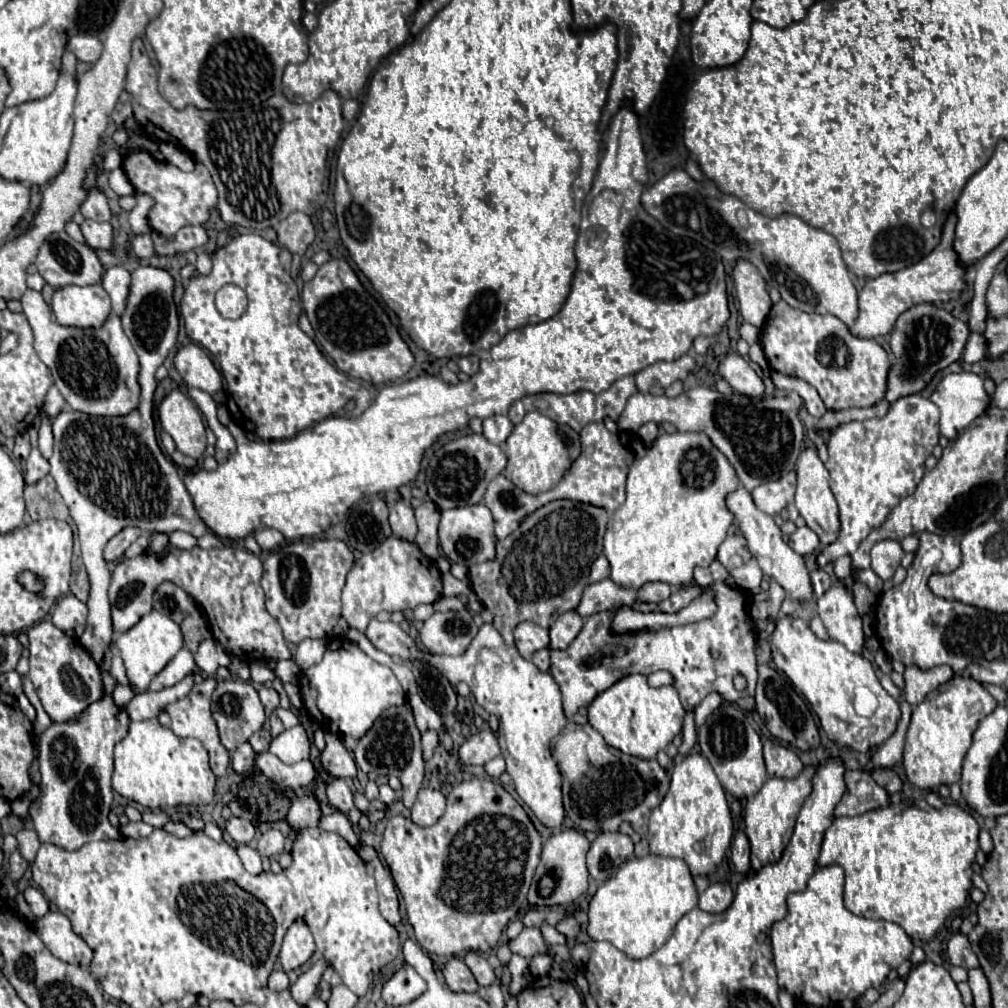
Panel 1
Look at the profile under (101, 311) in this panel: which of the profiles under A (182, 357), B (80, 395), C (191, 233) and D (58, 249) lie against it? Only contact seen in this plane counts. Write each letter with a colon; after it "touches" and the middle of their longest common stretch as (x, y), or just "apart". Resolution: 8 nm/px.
A: apart
B: touches (75, 326)
C: apart
D: touches (77, 285)

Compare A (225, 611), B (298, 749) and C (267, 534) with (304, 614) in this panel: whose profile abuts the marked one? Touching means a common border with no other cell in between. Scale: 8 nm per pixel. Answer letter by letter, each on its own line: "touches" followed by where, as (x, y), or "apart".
A: touches (266, 606)
B: apart
C: touches (275, 549)

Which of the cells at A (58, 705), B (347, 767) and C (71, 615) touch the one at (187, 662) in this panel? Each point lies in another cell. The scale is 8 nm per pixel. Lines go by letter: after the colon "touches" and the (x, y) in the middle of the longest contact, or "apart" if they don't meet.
A: apart
B: apart
C: apart

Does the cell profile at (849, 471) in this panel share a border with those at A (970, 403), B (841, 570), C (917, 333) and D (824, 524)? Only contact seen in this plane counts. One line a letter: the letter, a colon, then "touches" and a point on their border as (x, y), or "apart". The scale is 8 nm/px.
A: touches (939, 414)
B: touches (841, 555)
C: touches (903, 397)
D: touches (836, 503)

